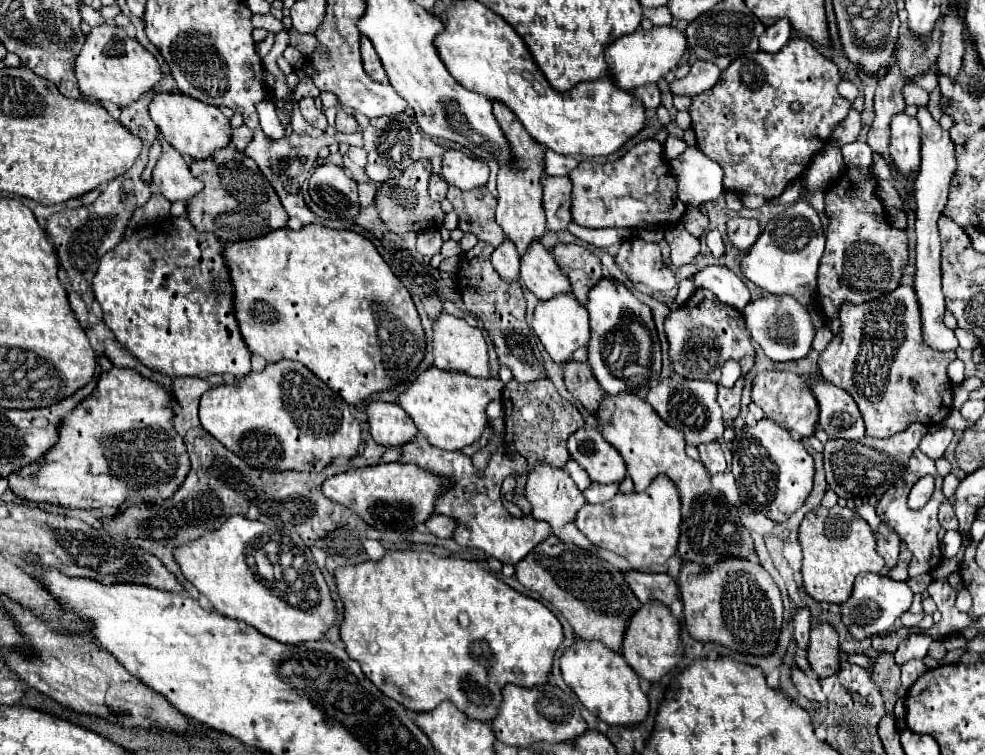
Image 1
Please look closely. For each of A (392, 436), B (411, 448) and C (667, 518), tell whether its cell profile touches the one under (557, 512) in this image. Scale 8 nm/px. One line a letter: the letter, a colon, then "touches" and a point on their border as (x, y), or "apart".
A: apart
B: touches (542, 521)
C: touches (580, 529)

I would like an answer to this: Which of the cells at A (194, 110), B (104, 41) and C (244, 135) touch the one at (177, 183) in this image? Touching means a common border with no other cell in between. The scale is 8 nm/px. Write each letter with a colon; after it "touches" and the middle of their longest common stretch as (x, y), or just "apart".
A: touches (180, 153)
B: apart
C: apart

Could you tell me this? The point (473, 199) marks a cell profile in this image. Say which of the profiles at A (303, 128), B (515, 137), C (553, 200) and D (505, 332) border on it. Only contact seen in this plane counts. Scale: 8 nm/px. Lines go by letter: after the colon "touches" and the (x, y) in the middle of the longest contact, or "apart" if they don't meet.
A: apart
B: touches (496, 221)
C: apart
D: touches (487, 243)

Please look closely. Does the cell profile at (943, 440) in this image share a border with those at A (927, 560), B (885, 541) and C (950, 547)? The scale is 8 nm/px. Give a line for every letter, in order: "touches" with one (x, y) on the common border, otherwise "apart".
A: touches (926, 454)
B: apart
C: apart

